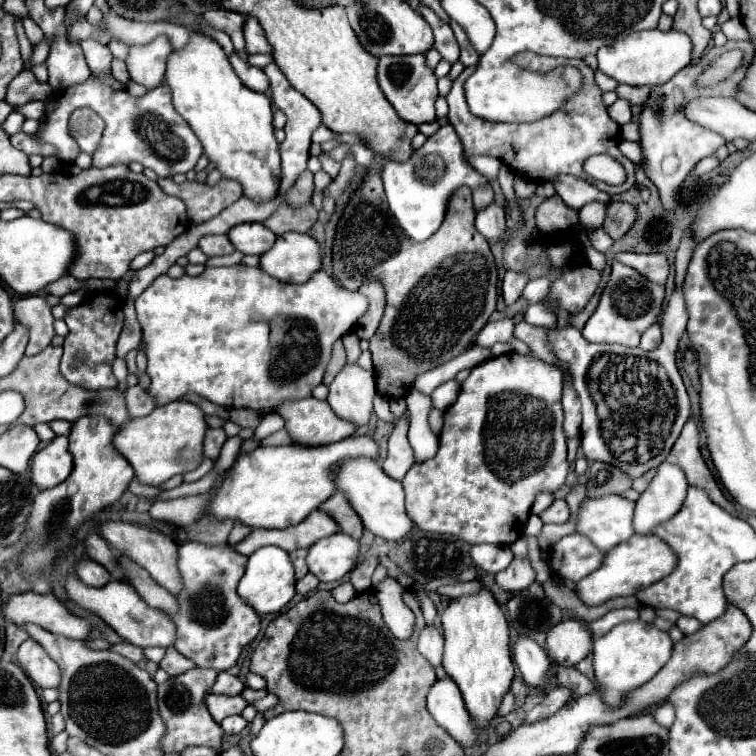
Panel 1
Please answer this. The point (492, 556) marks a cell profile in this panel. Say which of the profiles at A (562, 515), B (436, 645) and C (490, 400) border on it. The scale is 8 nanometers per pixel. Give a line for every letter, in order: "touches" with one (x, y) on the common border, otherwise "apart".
A: apart
B: apart
C: touches (491, 544)

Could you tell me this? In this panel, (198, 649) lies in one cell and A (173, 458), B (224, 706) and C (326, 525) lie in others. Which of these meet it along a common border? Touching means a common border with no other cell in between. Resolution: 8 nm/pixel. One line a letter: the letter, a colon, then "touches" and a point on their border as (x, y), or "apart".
A: apart
B: apart
C: touches (236, 551)

